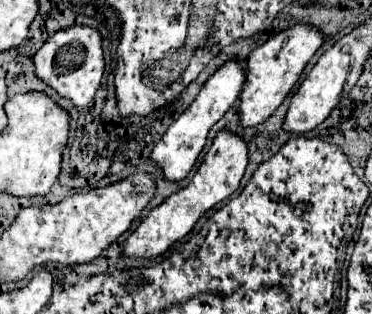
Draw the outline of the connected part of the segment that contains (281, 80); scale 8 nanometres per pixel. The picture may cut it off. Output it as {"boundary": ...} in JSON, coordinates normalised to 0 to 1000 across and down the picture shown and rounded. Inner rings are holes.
{"boundary":[[[790,80],[758,105],[731,111],[704,150],[688,150],[661,194],[661,258],[645,290],[640,366],[651,404],[688,404],[715,385],[780,296],[790,264],[806,252],[812,220],[871,137],[871,111],[833,80]]]}

